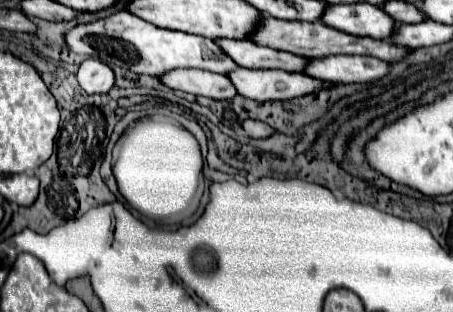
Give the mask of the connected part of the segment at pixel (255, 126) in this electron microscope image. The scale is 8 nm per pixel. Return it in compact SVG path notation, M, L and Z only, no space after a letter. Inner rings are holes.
M254 119L244 121L244 131L248 137L254 137L254 139L264 139L274 133L274 129L270 129L270 125L266 125L262 121L254 121Z

